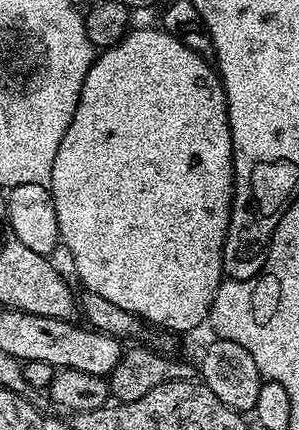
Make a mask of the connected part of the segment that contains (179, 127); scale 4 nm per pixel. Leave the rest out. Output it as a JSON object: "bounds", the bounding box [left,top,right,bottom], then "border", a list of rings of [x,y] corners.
{"bounds":[48,26,234,332],"border":[[[158,26],[134,30],[127,31],[117,44],[97,53],[94,65],[84,78],[76,114],[72,114],[72,122],[60,142],[60,150],[56,150],[48,187],[56,206],[61,243],[64,248],[66,244],[70,251],[79,278],[87,284],[85,287],[100,294],[100,298],[108,298],[108,302],[116,302],[120,310],[141,316],[147,325],[159,324],[170,332],[190,332],[207,323],[212,298],[216,298],[216,290],[224,279],[222,251],[228,234],[230,203],[234,201],[234,147],[230,116],[226,112],[226,91],[222,89],[222,78],[215,65],[208,64],[205,57],[188,50],[188,46],[184,46],[184,42],[170,32],[164,32]]]}

